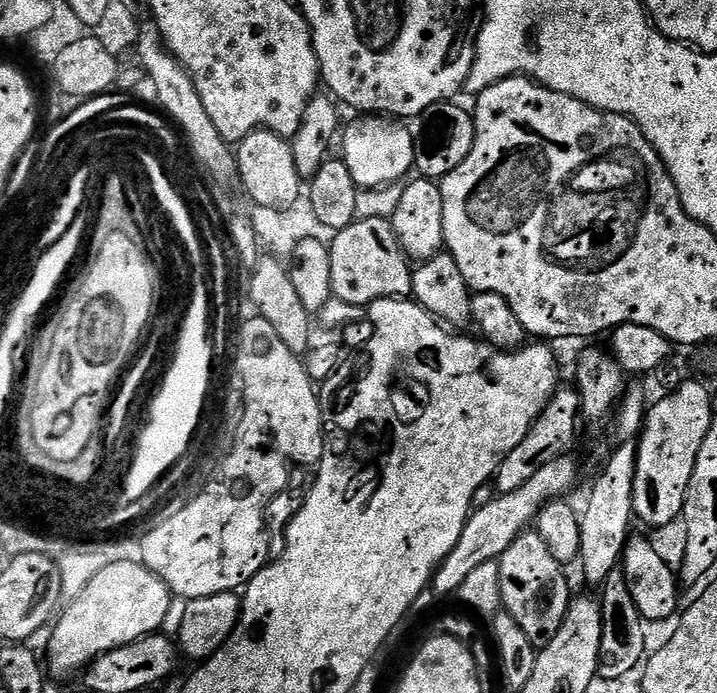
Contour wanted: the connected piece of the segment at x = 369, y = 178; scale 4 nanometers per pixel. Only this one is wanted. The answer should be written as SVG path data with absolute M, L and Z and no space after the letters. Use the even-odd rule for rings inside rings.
M362 114L355 118L349 125L345 125L342 132L342 159L357 187L387 187L401 181L401 177L408 172L411 173L416 161L415 135L411 127L404 126L405 123L399 119L375 114Z

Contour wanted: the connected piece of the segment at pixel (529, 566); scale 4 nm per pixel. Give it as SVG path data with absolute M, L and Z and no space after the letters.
M534 530L523 532L502 554L498 561L500 569L498 578L502 586L500 603L503 611L518 626L522 626L522 634L530 638L530 642L537 646L548 644L554 634L558 634L558 626L568 613L568 601L572 599L573 589L568 589L568 580L564 577L565 565L559 564L546 550L546 542Z

